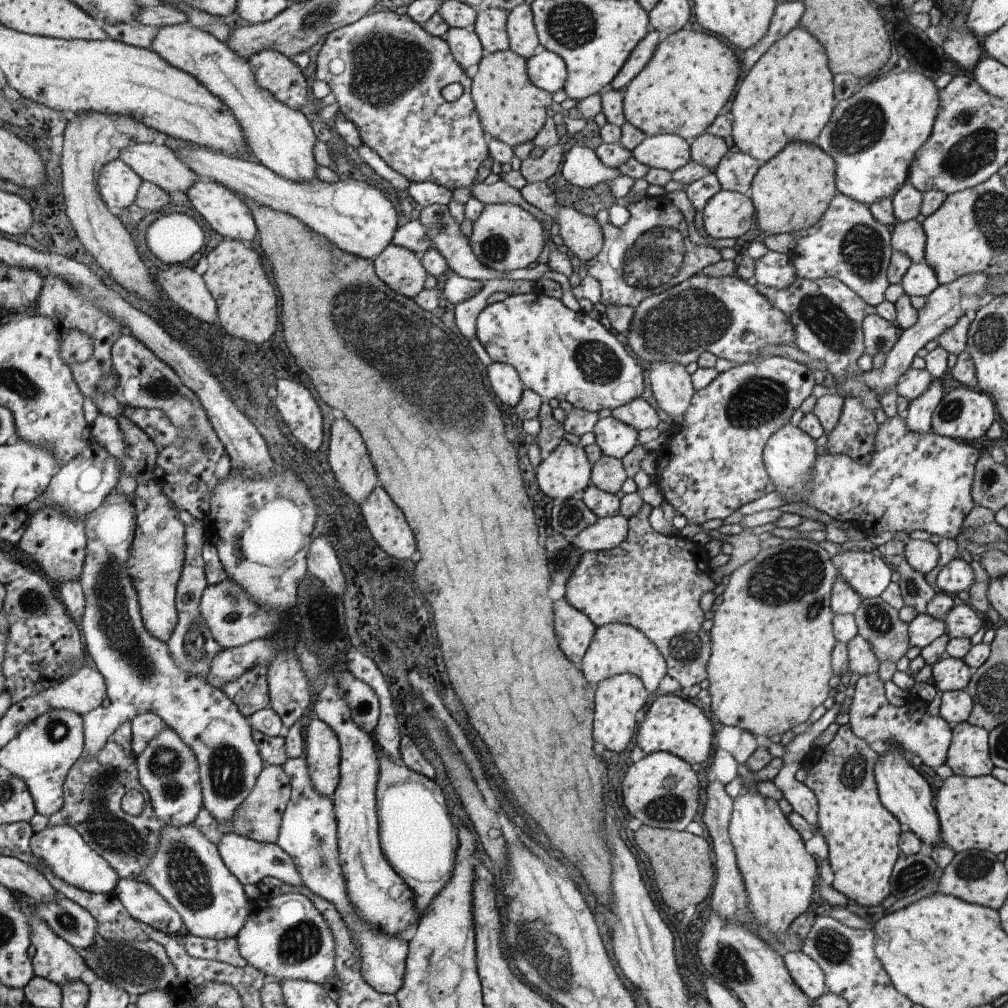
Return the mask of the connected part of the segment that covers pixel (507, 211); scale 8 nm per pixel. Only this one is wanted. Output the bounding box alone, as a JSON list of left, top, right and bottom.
[470,204,544,272]

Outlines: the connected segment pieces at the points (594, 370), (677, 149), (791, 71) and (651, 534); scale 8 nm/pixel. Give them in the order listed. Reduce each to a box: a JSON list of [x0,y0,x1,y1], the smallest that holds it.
[[476,291,644,412],[633,133,691,173],[730,26,836,162],[565,503,717,688]]

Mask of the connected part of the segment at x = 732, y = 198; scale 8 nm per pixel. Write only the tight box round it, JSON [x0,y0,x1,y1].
[703,190,754,238]

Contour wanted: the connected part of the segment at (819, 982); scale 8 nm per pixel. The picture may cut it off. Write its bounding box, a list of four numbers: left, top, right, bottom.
[783,951,829,1000]

